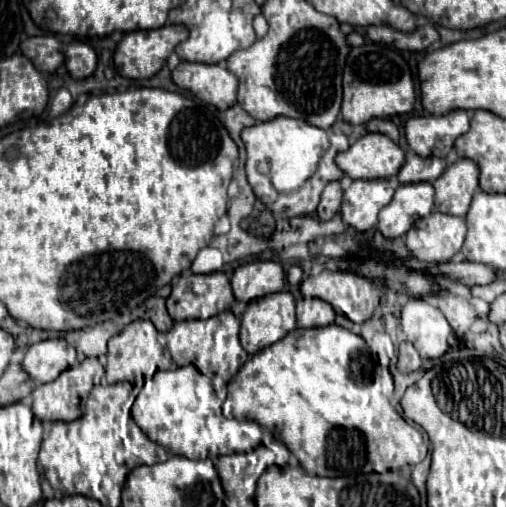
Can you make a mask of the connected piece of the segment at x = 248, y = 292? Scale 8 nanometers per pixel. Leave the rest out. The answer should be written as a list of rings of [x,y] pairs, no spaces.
[[[252,261],[240,265],[230,277],[236,301],[248,303],[252,299],[278,293],[284,287],[284,269],[276,261]]]

